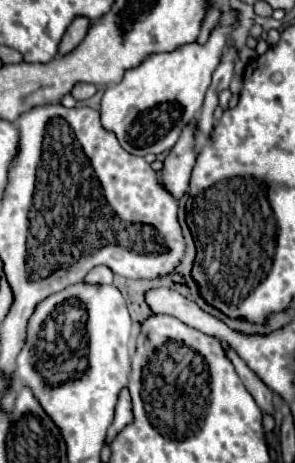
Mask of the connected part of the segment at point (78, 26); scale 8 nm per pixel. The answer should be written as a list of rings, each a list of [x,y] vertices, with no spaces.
[[[76,16],[72,20],[72,24],[68,26],[68,30],[60,42],[60,54],[72,52],[84,40],[84,36],[88,32],[88,24],[90,24],[90,20],[86,16]]]

